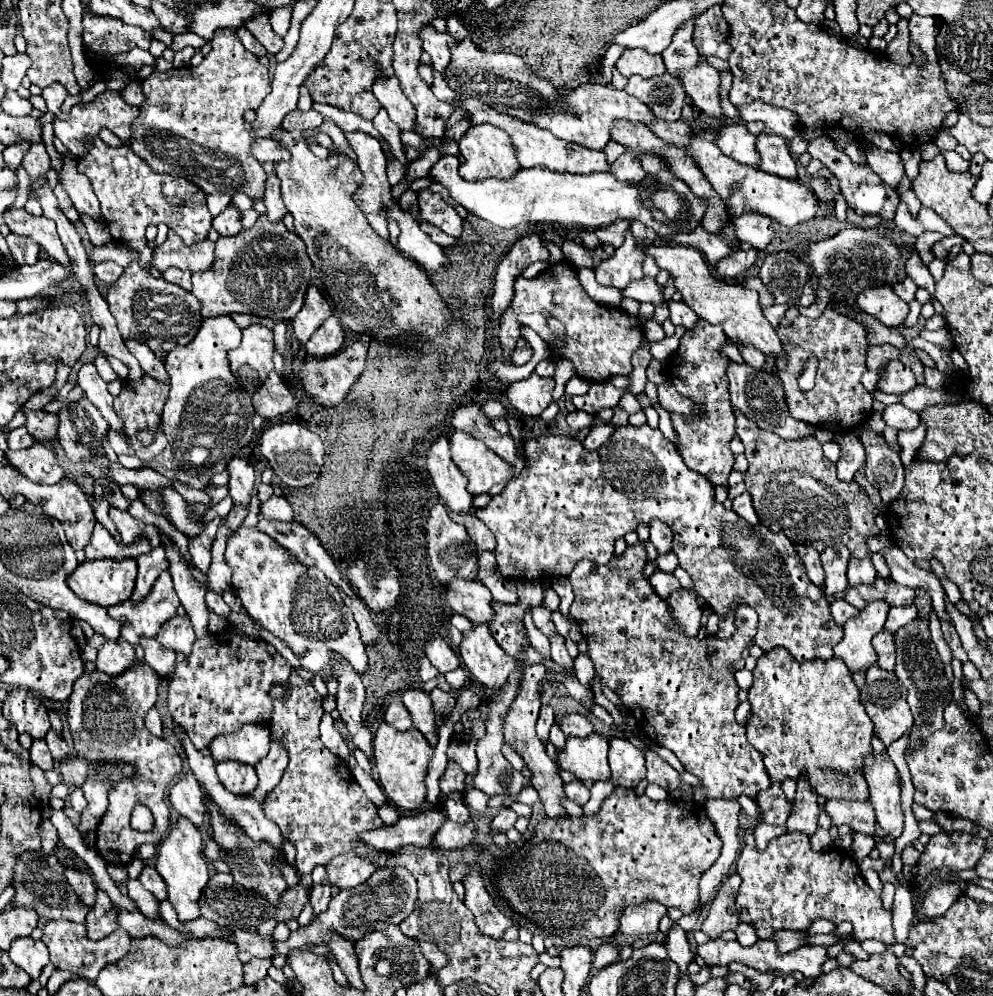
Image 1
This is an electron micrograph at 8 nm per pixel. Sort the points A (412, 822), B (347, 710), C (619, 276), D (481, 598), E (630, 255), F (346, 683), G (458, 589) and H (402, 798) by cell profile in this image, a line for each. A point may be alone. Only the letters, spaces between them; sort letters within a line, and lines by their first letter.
A
B F
C E
D G
H

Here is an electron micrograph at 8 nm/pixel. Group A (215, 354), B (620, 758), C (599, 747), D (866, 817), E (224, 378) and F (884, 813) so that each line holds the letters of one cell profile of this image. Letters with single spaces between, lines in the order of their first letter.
A E
B
C
D
F

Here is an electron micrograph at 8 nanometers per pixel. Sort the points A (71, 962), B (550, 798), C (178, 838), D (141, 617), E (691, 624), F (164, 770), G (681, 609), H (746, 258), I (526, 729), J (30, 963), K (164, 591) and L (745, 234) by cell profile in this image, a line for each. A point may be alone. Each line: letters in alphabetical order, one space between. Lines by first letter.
A
B I
C
D K
E G
F
H
J
L

